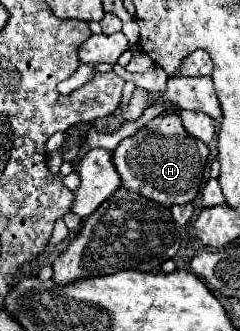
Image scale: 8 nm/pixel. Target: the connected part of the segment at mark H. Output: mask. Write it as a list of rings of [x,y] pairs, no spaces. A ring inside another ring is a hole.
[[[158,115],[134,136],[122,140],[112,158],[126,189],[132,189],[164,207],[172,207],[190,203],[196,197],[208,159],[208,147],[186,133],[178,115]]]

